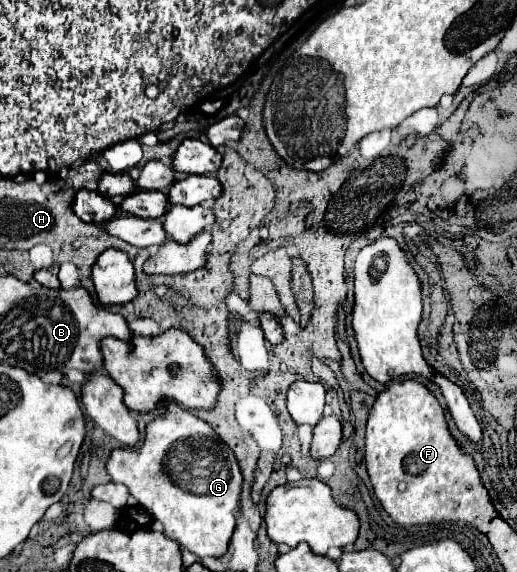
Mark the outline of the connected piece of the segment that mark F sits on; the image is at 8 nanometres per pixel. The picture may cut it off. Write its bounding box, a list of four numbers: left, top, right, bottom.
[365,380,497,530]

